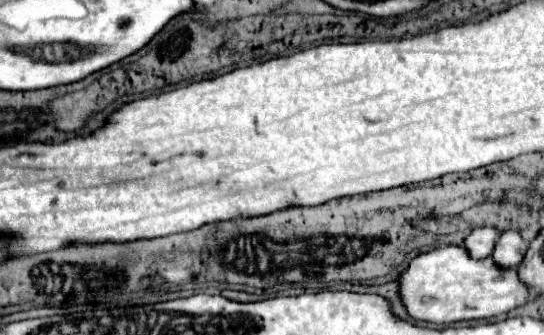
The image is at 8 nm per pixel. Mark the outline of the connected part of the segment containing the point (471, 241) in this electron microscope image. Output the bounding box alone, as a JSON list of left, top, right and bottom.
[466,226,498,258]

